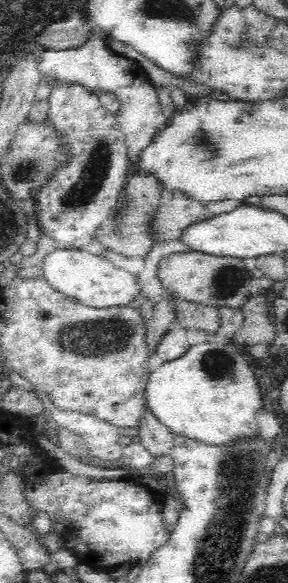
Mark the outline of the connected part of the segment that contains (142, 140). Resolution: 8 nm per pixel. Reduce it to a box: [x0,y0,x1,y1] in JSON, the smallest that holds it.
[39,30,167,168]

